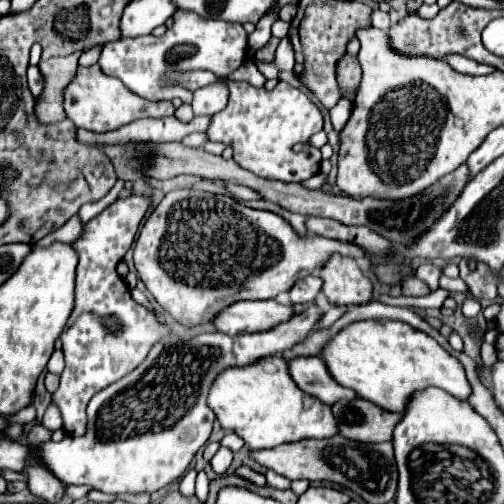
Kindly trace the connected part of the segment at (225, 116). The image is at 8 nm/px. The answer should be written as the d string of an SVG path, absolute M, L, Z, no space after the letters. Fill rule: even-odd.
M223 79L229 85L229 103L223 111L219 111L217 115L213 115L213 121L209 125L207 137L209 141L221 141L225 145L233 147L233 161L243 167L249 169L251 173L265 177L265 179L277 179L277 181L285 181L285 183L301 183L313 175L319 173L319 165L321 165L321 151L309 145L311 135L315 135L317 131L323 129L323 115L319 111L319 107L301 91L295 89L287 83L279 83L273 91L267 89L257 89L245 81L229 81ZM295 143L303 143L303 149L299 153L295 153L291 147Z

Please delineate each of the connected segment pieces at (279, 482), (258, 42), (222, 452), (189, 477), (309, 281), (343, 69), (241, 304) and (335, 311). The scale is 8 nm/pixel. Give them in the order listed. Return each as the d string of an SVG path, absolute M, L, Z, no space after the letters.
M267 471L267 485L271 485L271 487L275 487L275 489L289 489L289 485L291 485L291 481L287 479L287 477L283 477L283 475L277 475L277 473L273 473L273 471Z
M279 9L275 11L275 15L271 13L271 17L267 15L267 17L263 17L263 19L257 23L257 29L249 35L249 43L247 43L247 47L249 47L251 53L259 51L259 49L271 39L271 25L273 25L273 21L275 21L277 17L279 17Z
M221 447L221 449L219 449L219 451L213 455L213 459L211 459L209 463L211 463L213 471L215 471L215 473L221 477L221 475L225 475L225 471L229 469L231 459L233 459L233 451L229 451L229 449Z
M191 469L191 471L179 481L179 493L181 493L181 495L193 495L193 493L195 493L195 477L197 477L197 471Z
M309 275L305 279L299 279L291 287L291 291L289 291L291 303L297 305L297 303L309 303L309 301L313 301L317 297L317 293L321 291L321 285L323 285L323 281L319 281L317 275Z
M345 53L339 59L337 81L339 81L341 97L347 99L347 101L353 101L355 95L357 95L357 89L359 89L359 81L361 81L361 65L359 65L355 55Z
M237 301L215 317L213 325L217 331L227 335L245 335L267 331L293 315L293 307L269 301Z
M332 306L329 307L324 313L323 317L321 317L321 321L319 321L319 327L327 327L327 325L331 325L331 323L335 323L339 317L347 311L348 308L345 306Z

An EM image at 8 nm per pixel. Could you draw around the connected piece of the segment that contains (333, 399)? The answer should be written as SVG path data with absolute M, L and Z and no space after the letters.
M295 357L289 361L289 373L299 389L327 405L357 397L351 389L335 383L321 357Z

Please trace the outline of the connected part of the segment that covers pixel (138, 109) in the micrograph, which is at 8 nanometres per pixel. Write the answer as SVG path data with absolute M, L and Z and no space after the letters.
M99 65L77 67L67 89L63 89L63 109L65 109L67 119L71 119L75 127L83 127L97 133L119 129L135 119L143 119L143 117L159 119L159 117L169 117L175 113L175 107L171 101L157 101L157 103L145 101L137 97L135 93L131 93L129 89L123 89L123 83L119 79L105 75L99 69Z

